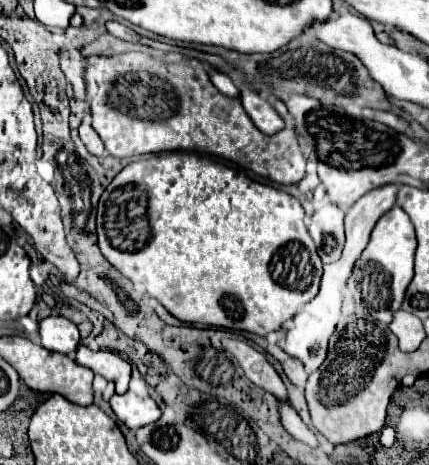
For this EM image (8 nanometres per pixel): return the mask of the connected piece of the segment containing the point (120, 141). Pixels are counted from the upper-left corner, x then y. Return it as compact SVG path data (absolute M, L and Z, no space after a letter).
M128 52L110 58L92 56L88 58L88 68L86 68L86 92L88 92L88 102L92 106L92 128L102 138L106 150L116 158L184 150L184 152L198 152L198 154L226 158L276 184L296 184L304 178L306 160L298 148L294 130L284 128L274 136L262 134L254 126L250 116L244 112L238 98L228 98L216 90L216 86L210 82L206 66L198 60L182 60L166 66L156 62L146 52Z

